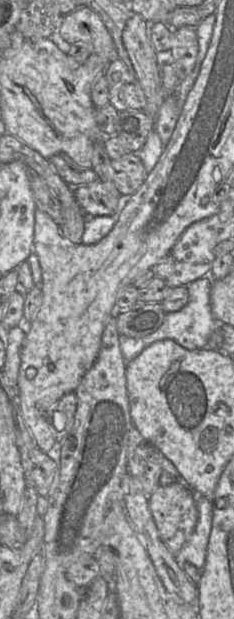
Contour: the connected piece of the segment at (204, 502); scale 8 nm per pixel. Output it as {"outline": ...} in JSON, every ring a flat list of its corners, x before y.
{"outline":[[195,494,195,499,199,514,198,521,188,540,180,551,175,554,175,559,180,565,188,562,202,570,206,561,208,541,212,527,213,504,205,496]]}

